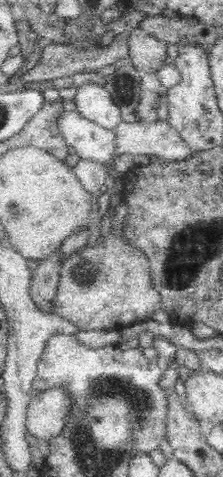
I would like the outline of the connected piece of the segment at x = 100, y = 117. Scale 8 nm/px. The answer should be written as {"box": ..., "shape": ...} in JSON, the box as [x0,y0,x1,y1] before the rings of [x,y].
{"box":[73,84,123,128],"shape":[[[84,84],[77,90],[73,100],[77,106],[76,111],[104,128],[116,128],[123,121],[119,105],[105,87]]]}

